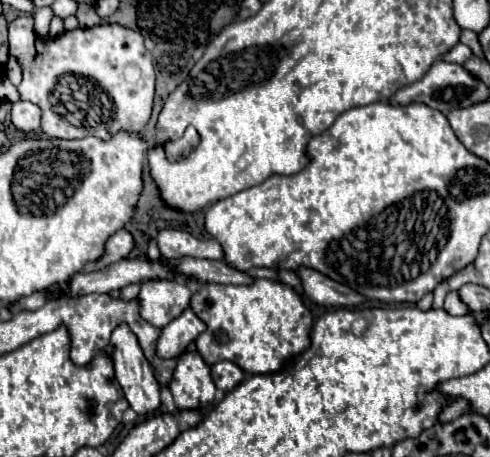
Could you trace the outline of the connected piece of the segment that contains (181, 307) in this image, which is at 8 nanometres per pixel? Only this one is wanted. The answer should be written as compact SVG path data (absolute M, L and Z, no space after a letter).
M146 280L140 284L140 316L156 328L178 318L190 304L192 290L180 280Z

